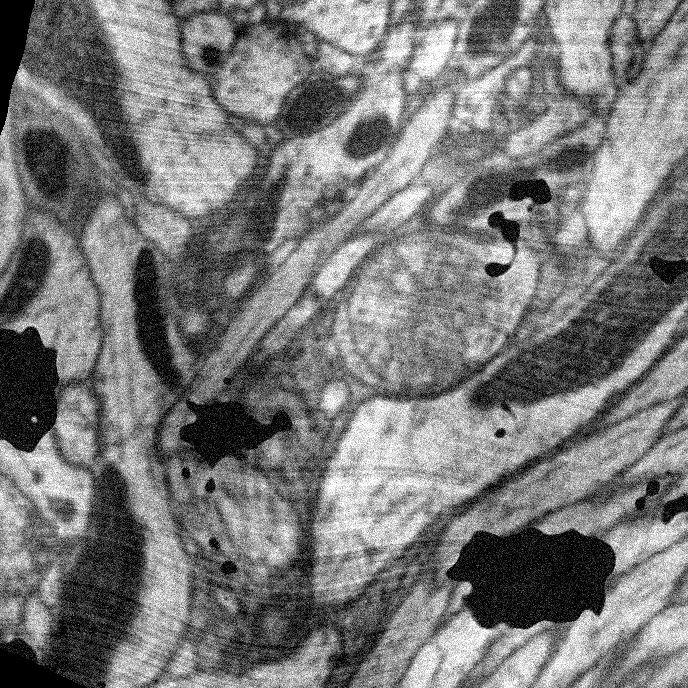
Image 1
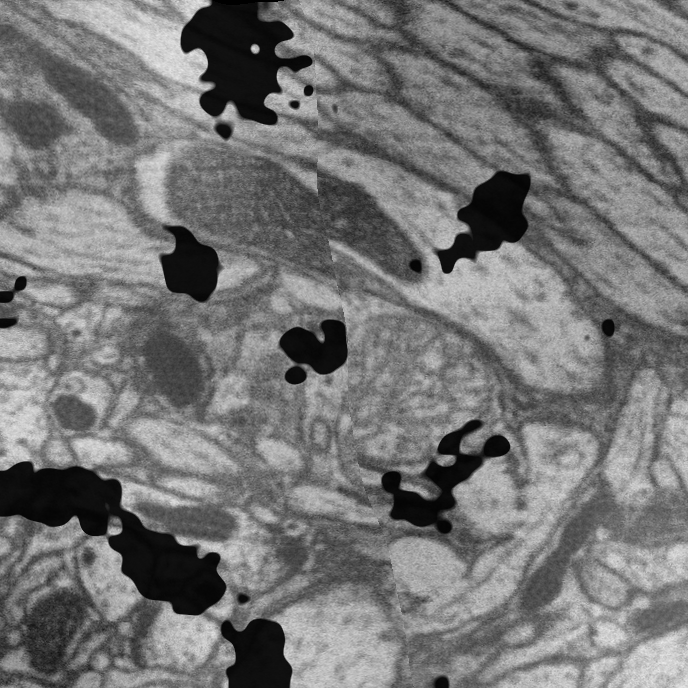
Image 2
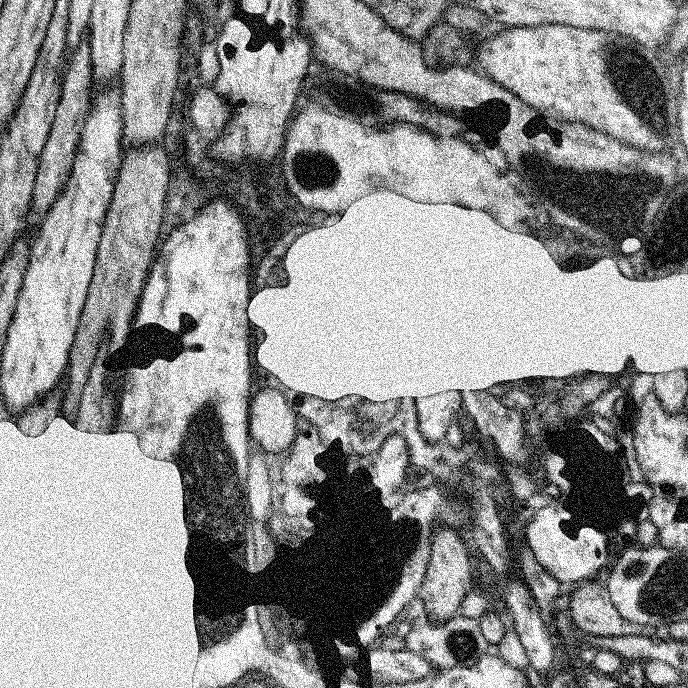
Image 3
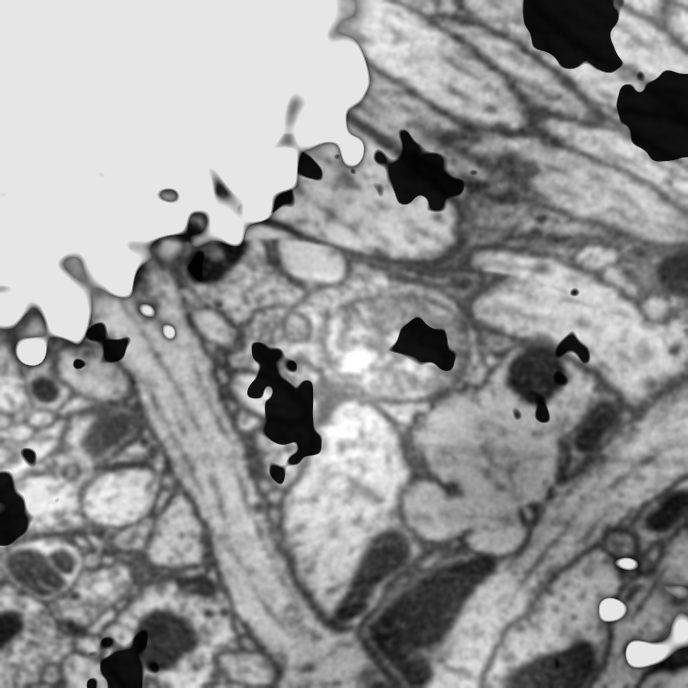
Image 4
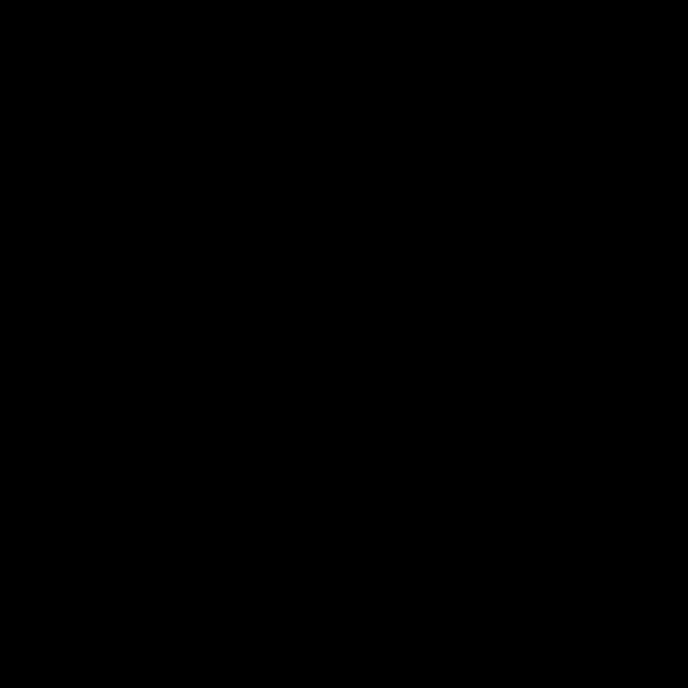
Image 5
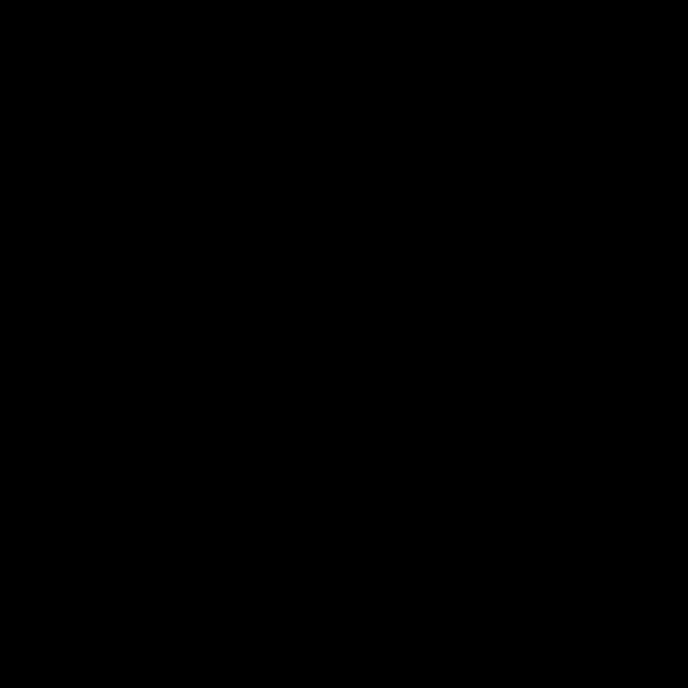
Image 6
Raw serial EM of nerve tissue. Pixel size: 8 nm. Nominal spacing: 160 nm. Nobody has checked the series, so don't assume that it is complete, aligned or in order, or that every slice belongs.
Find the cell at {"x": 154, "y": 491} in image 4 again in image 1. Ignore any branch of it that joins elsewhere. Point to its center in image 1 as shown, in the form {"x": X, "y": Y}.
{"x": 353, "y": 11}

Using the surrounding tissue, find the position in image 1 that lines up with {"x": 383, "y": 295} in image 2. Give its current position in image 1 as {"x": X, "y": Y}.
{"x": 516, "y": 336}

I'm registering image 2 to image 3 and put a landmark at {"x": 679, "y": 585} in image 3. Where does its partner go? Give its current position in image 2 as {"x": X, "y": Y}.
{"x": 46, "y": 658}

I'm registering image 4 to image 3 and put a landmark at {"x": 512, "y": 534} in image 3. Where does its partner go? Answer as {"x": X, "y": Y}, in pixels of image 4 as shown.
{"x": 142, "y": 456}

